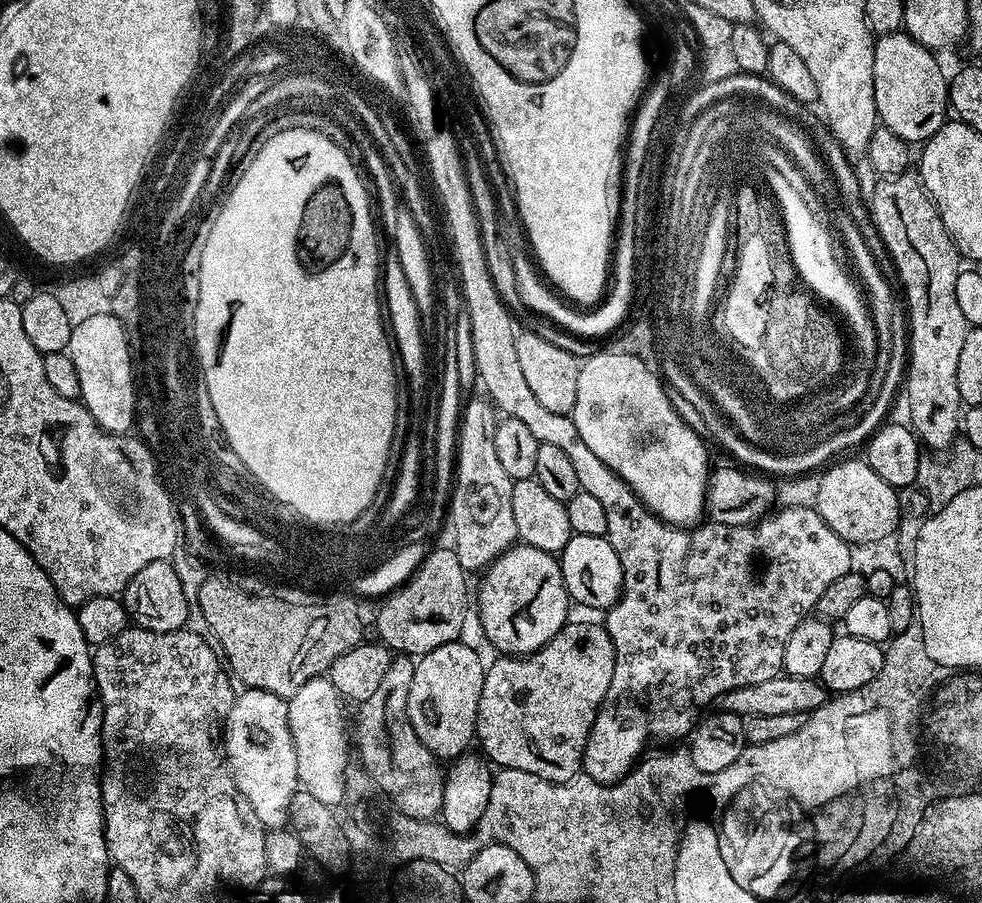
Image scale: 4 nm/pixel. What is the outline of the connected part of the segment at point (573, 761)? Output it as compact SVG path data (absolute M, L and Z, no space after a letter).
M584 620L578 621L577 624L575 622L565 624L562 630L558 630L558 634L554 634L554 638L550 638L550 642L546 642L544 648L538 649L537 652L532 652L529 656L497 655L495 657L497 660L493 664L489 663L487 665L484 673L484 685L482 686L482 698L480 699L478 740L479 743L484 743L484 748L488 751L486 753L487 757L501 769L517 768L518 770L526 770L530 774L538 774L542 778L552 780L555 784L567 784L575 781L579 777L576 775L582 772L582 769L585 767L588 745L593 739L594 729L598 724L598 717L601 715L612 690L615 657L614 642L610 638L607 627L603 623L587 624Z

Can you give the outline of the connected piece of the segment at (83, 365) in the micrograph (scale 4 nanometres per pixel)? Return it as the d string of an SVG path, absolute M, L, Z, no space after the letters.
M109 311L73 324L66 351L78 370L78 382L82 382L80 400L94 422L109 434L127 433L124 431L133 427L136 418L136 382L122 322Z

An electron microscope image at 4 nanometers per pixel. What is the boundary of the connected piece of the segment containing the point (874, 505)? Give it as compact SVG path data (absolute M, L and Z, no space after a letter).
M867 459L844 460L836 464L824 477L817 479L818 496L816 512L834 530L838 538L853 546L876 544L897 531L899 522L899 498L897 489L892 488L874 470L870 470Z

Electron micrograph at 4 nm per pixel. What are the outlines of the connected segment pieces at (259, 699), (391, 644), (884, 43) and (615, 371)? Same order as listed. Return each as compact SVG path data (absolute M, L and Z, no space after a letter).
M246 688L244 694L236 697L236 705L232 707L230 744L231 736L236 747L234 760L242 773L243 787L257 809L267 814L284 812L292 803L295 805L296 795L300 792L302 757L290 726L288 700L266 690Z
M434 547L414 572L399 588L387 594L385 604L377 610L374 623L378 626L381 641L393 653L419 658L438 646L457 643L460 631L468 620L470 592L468 596L469 573L458 562L455 547Z
M903 30L879 37L875 45L874 102L879 123L909 145L929 140L946 123L950 112L949 77L944 77L939 62L932 57L933 49L923 48Z
M597 351L595 356L587 357L580 365L578 398L571 418L574 426L578 426L578 434L582 434L582 442L586 442L595 457L606 462L606 466L610 466L610 470L628 484L632 493L659 520L677 526L695 526L701 523L706 512L704 495L710 475L709 445L676 412L673 397L664 393L665 385L661 377L655 375L657 373L653 369L627 352Z

